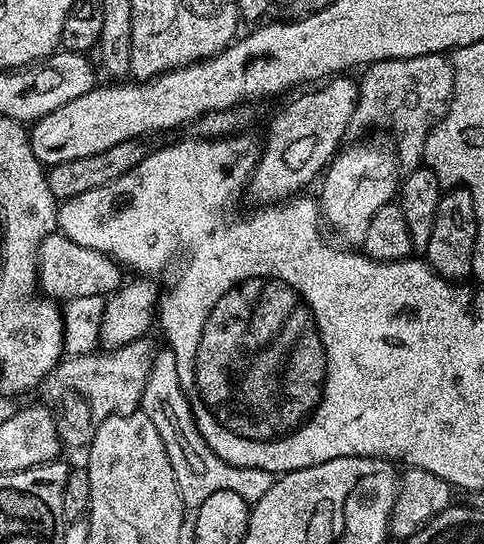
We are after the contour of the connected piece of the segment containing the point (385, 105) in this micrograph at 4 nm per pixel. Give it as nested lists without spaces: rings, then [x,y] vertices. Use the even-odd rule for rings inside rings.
[[[445,53],[372,62],[358,82],[358,106],[353,125],[383,126],[394,137],[399,167],[403,171],[423,165],[424,144],[436,122],[441,122],[454,96],[454,67]]]

